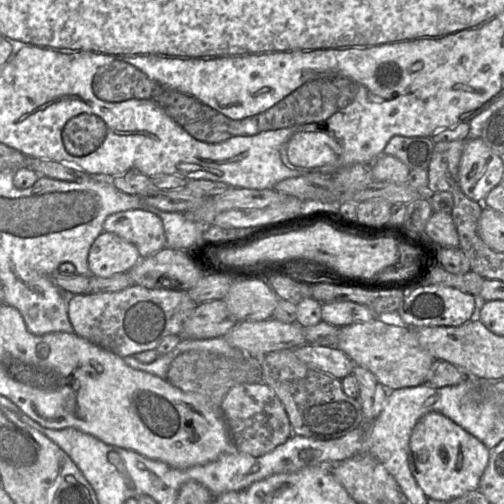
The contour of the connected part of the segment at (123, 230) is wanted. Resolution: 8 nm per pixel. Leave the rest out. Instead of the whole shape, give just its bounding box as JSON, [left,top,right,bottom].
[103,209,166,258]

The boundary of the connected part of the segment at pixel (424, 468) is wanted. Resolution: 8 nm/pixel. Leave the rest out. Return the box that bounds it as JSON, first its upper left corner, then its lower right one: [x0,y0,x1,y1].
[409,412,490,501]

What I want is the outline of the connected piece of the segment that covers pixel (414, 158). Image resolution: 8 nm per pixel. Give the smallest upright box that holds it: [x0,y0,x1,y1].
[383,136,434,170]

